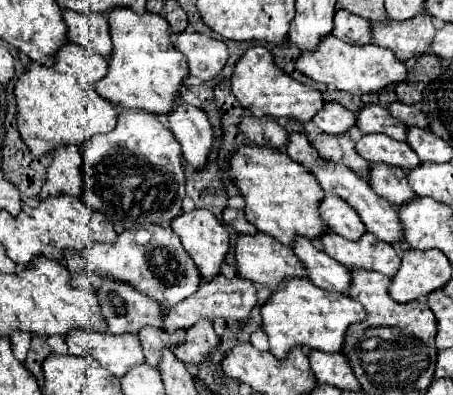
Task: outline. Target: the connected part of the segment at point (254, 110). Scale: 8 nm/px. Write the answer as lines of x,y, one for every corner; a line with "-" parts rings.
252,46
240,58
240,62
236,64
234,74
232,74
232,92
238,98
238,102
242,104
242,108
250,110
250,114
258,116
258,118
272,116
272,118
294,118
294,120
300,120
300,122
308,122
308,120
312,120
324,108
324,96
322,96
322,92
318,88
314,88
314,86
304,86
304,84
296,82
294,78
290,78
286,72
282,72
274,64
272,54
264,46

